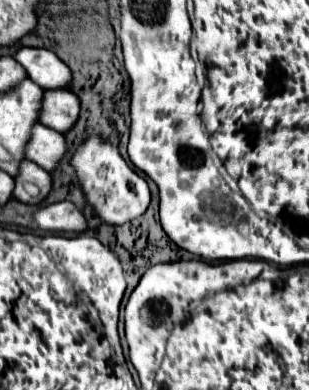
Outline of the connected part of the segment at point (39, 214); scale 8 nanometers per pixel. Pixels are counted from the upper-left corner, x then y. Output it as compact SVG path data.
M71 201L39 207L33 213L33 221L43 231L83 231L87 227L83 213Z

